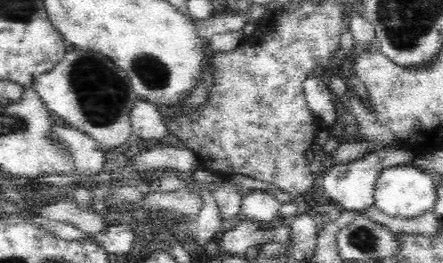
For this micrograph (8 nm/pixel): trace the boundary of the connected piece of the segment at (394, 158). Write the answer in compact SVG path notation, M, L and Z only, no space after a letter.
M385 147L381 151L368 153L367 157L343 165L334 165L323 174L323 187L332 201L332 205L341 210L363 211L374 205L375 183L379 173L386 168L404 164L412 164L415 155L406 147Z

